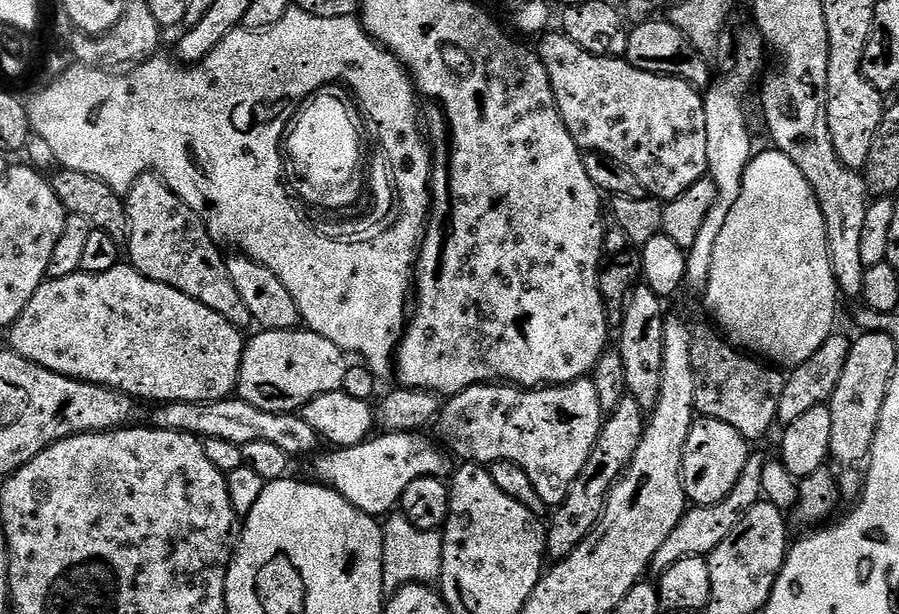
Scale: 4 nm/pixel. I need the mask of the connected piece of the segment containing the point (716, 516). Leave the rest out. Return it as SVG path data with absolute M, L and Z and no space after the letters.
M756 454L749 455L746 466L742 470L742 478L738 478L734 490L730 490L730 494L726 494L726 498L722 498L722 502L705 508L689 507L685 511L684 517L678 522L678 526L674 526L674 530L670 530L670 538L666 538L666 542L662 542L662 546L658 546L658 554L654 554L652 559L651 571L659 574L670 570L670 566L674 566L674 562L682 562L682 558L708 557L730 535L730 530L734 530L734 526L738 526L738 522L742 522L746 510L761 503L764 494L762 469L764 469L765 463L765 457L762 458Z

